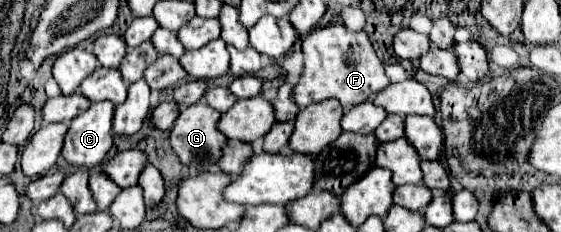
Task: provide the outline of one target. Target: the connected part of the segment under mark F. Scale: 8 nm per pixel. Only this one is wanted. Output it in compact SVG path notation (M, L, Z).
M340 23L320 27L304 39L302 51L304 73L300 83L294 87L294 101L300 105L300 109L330 97L336 97L342 105L358 105L372 99L372 95L390 85L390 79L384 73L384 65L364 31L354 33Z

